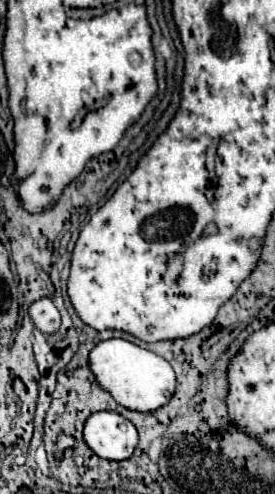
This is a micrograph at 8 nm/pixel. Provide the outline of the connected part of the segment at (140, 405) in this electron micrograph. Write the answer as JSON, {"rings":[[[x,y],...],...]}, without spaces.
{"rings":[[[109,339],[99,343],[91,351],[91,371],[95,371],[97,383],[109,391],[113,399],[119,401],[119,405],[141,413],[153,413],[159,407],[167,405],[177,385],[173,367],[161,355],[141,349],[139,345],[125,339]]]}

